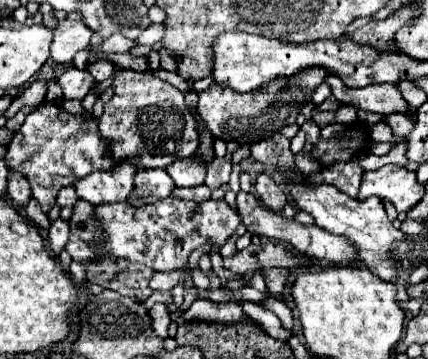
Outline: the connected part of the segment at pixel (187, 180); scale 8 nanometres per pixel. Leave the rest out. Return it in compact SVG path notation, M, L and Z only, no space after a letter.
M197 157L177 159L175 163L171 163L171 167L167 167L167 173L179 187L195 187L205 183L205 165L199 163Z

